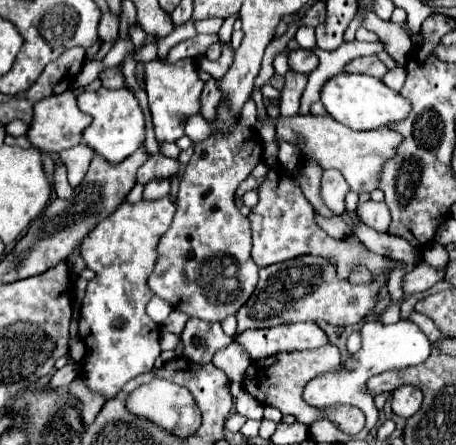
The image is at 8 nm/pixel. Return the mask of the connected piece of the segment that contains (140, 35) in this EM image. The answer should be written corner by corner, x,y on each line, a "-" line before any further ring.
132,23
132,25
128,27
128,35
130,35
130,39
136,43
136,51
144,47
144,39
146,39
146,33
142,31
142,27
140,27
140,25

